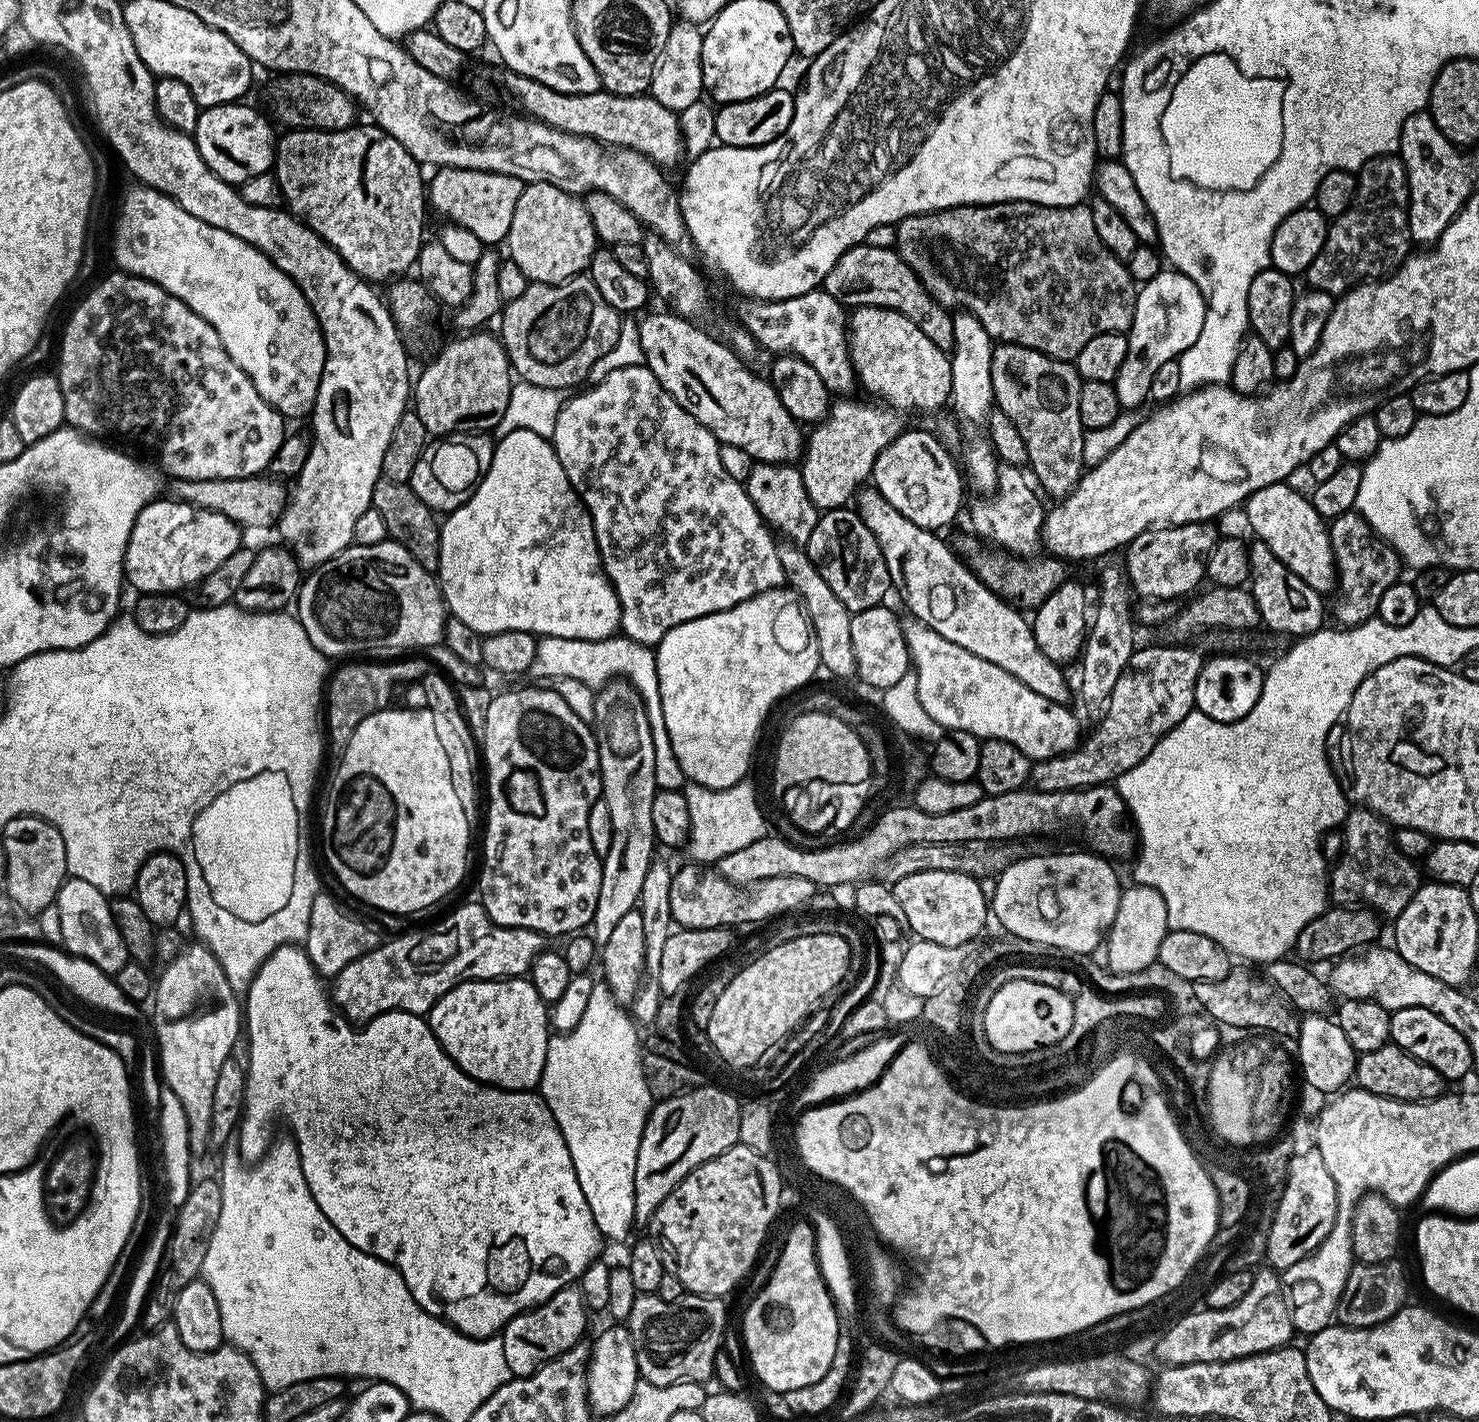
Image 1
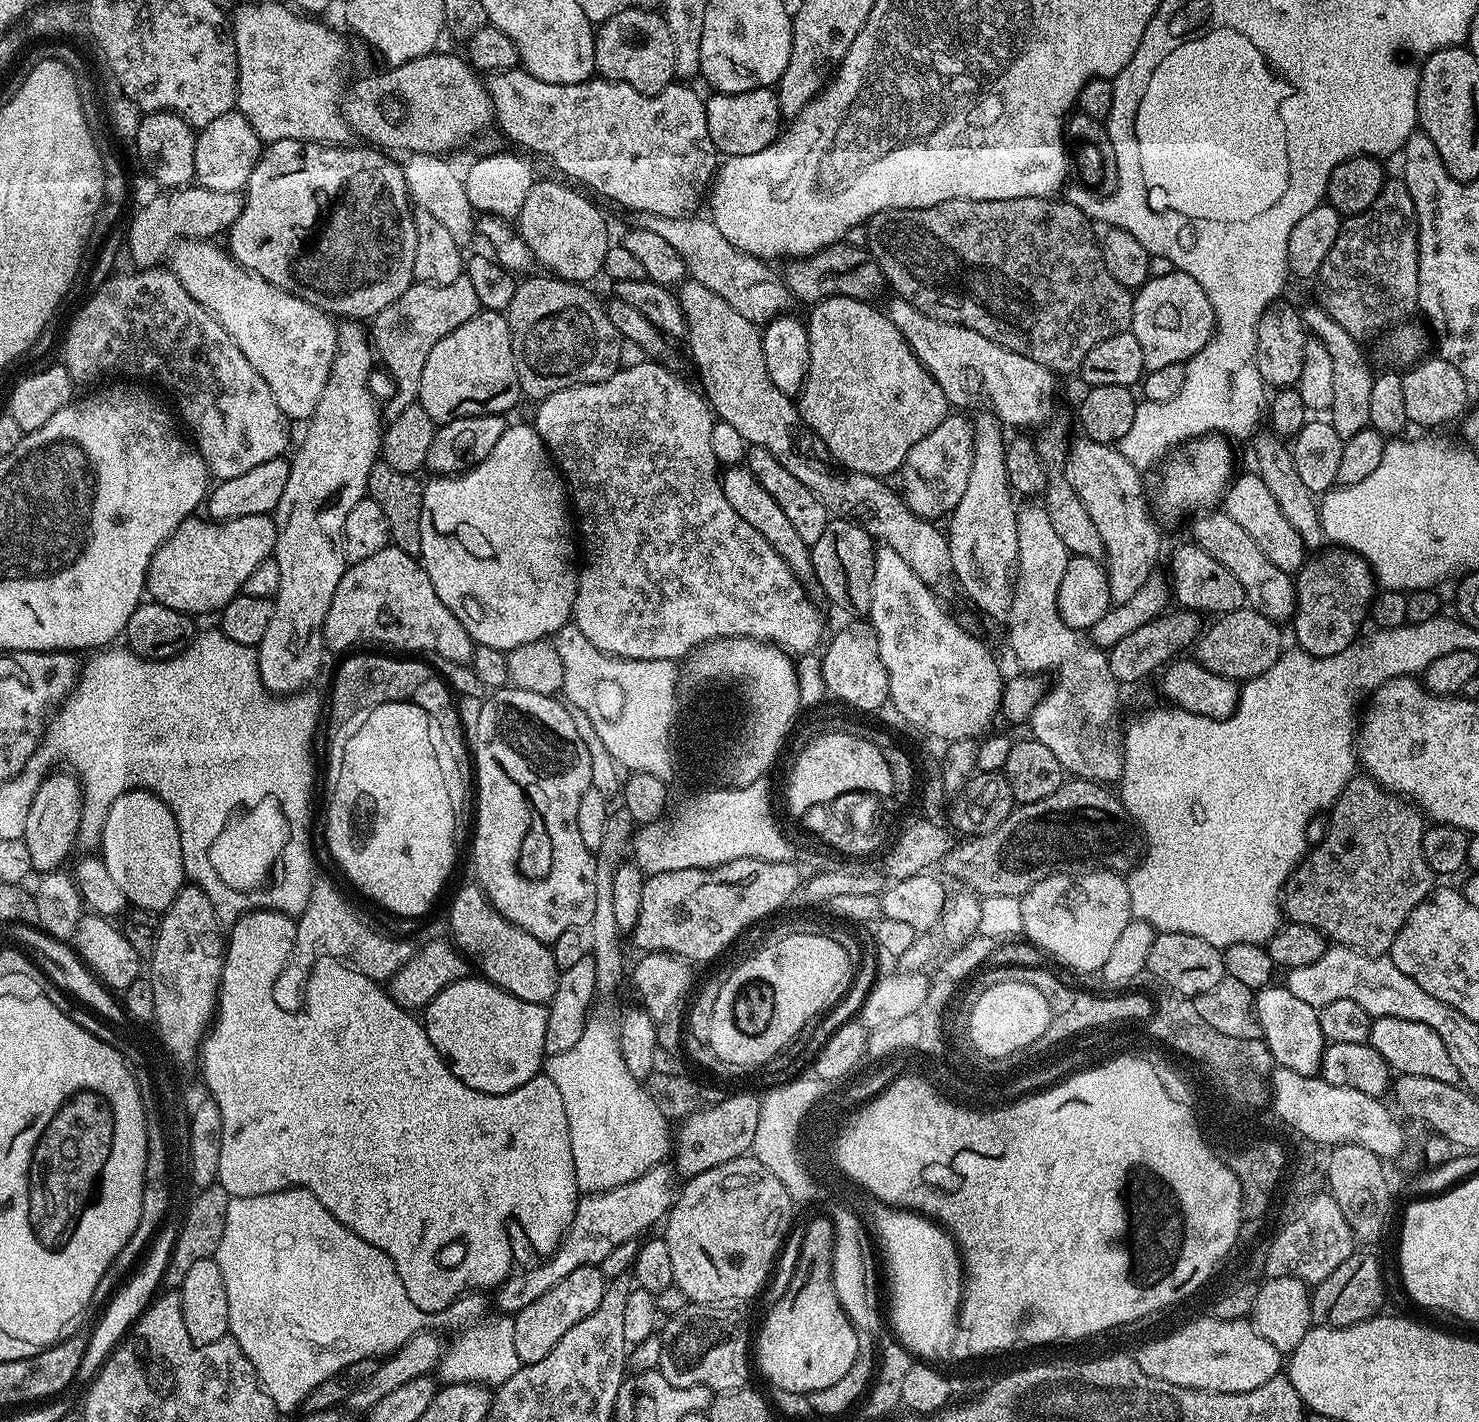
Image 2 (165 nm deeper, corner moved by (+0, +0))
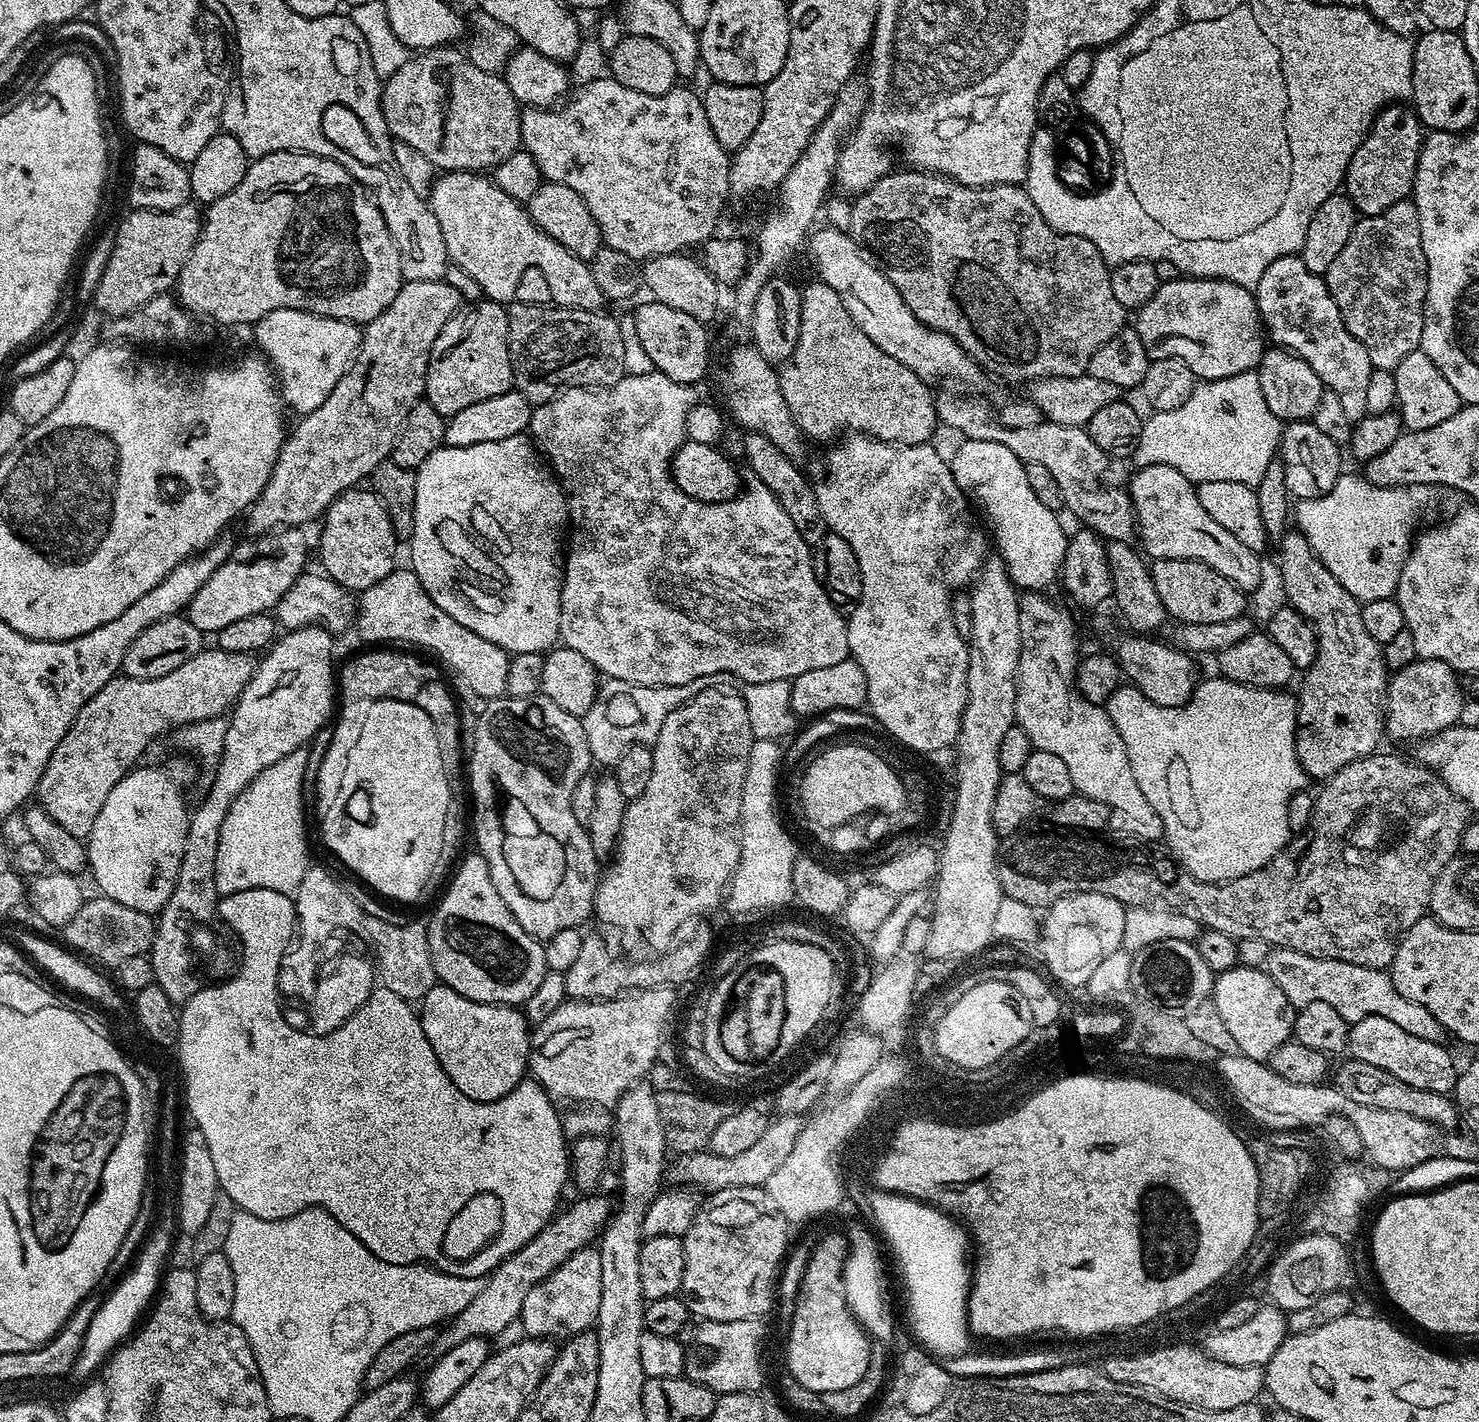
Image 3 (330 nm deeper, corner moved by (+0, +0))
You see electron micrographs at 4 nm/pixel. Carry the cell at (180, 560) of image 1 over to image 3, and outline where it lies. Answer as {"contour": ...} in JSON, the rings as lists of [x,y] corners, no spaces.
{"contour":[[[284,526],[265,535],[245,539],[245,544],[237,543],[234,555],[225,564],[218,566],[214,574],[210,574],[202,590],[198,590],[198,594],[194,594],[194,598],[188,603],[186,609],[188,621],[199,632],[215,634],[226,626],[230,626],[230,622],[238,622],[238,618],[250,618],[250,614],[259,612],[271,613],[276,603],[282,598],[282,594],[286,594],[286,590],[309,567],[308,540],[304,537],[304,532],[305,529],[300,526]]]}

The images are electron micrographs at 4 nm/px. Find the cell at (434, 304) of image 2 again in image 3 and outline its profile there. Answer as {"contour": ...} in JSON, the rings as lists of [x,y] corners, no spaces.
{"contour":[[[446,279],[442,280],[410,280],[401,284],[398,294],[394,298],[394,302],[390,302],[390,306],[386,306],[386,310],[382,310],[382,314],[378,314],[378,318],[374,318],[363,329],[360,337],[360,349],[356,355],[356,361],[352,363],[352,369],[347,372],[338,382],[338,386],[334,386],[334,390],[330,394],[330,398],[326,398],[326,402],[322,402],[322,406],[318,406],[318,410],[314,410],[310,414],[306,414],[297,419],[296,429],[287,433],[284,445],[276,461],[274,462],[274,470],[268,479],[268,485],[262,490],[262,494],[254,501],[251,508],[246,513],[248,519],[249,537],[255,538],[265,535],[277,526],[308,526],[311,520],[319,521],[327,512],[328,508],[334,501],[347,492],[359,485],[361,482],[367,481],[371,477],[372,472],[392,455],[392,447],[398,438],[398,430],[402,426],[402,422],[406,418],[406,414],[410,414],[410,410],[415,404],[421,403],[424,396],[424,383],[426,382],[426,374],[428,373],[428,363],[430,362],[430,354],[434,346],[434,338],[438,338],[438,334],[442,334],[442,330],[446,326],[446,322],[450,322],[450,318],[461,311],[462,299],[458,290],[454,286],[448,284]]]}

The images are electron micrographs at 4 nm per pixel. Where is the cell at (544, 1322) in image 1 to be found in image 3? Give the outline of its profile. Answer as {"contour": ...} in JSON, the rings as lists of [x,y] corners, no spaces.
{"contour":[[[595,1247],[578,1250],[554,1274],[538,1282],[526,1294],[526,1302],[522,1302],[519,1327],[524,1327],[523,1335],[528,1338],[567,1338],[577,1336],[579,1332],[587,1332],[595,1325],[598,1314],[598,1302],[602,1302],[602,1258]]]}

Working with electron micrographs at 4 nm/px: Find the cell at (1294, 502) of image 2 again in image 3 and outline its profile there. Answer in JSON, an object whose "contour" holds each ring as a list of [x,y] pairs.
{"contour":[[[1288,530],[1284,536],[1278,541],[1280,547],[1280,580],[1284,583],[1284,596],[1291,607],[1300,611],[1300,615],[1312,624],[1312,629],[1316,631],[1316,657],[1314,662],[1303,673],[1304,681],[1300,684],[1300,692],[1298,691],[1298,703],[1296,706],[1296,753],[1298,754],[1298,762],[1302,765],[1305,772],[1313,781],[1323,782],[1329,776],[1338,774],[1338,770],[1342,770],[1342,766],[1350,766],[1350,762],[1354,762],[1358,758],[1366,758],[1371,756],[1373,752],[1381,747],[1380,739],[1386,736],[1386,697],[1388,695],[1388,682],[1390,673],[1388,667],[1384,665],[1384,650],[1378,643],[1374,642],[1374,638],[1370,638],[1370,634],[1366,630],[1365,624],[1362,622],[1362,604],[1354,598],[1354,594],[1350,594],[1350,590],[1346,590],[1346,586],[1342,586],[1342,582],[1338,582],[1338,578],[1334,578],[1334,574],[1330,574],[1330,570],[1326,570],[1326,566],[1314,554],[1314,550],[1310,546],[1310,542],[1305,538],[1303,532],[1299,530]]]}

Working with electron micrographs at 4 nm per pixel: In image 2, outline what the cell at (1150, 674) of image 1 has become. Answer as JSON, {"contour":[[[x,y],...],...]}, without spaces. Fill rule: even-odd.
{"contour":[[[1247,606],[1237,612],[1225,612],[1212,625],[1207,625],[1194,648],[1195,659],[1206,670],[1219,676],[1228,676],[1237,682],[1247,682],[1256,676],[1266,674],[1270,666],[1278,662],[1286,645],[1280,637],[1281,625],[1266,618],[1261,612],[1255,612]],[[1196,652],[1196,653],[1195,653]]]}

